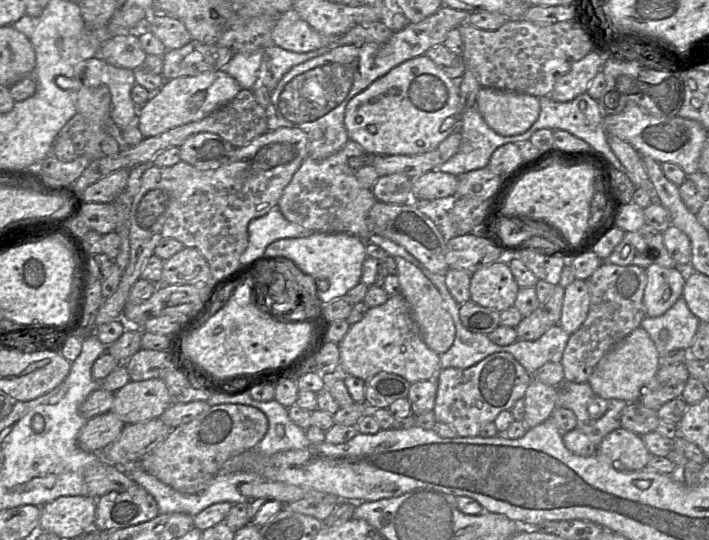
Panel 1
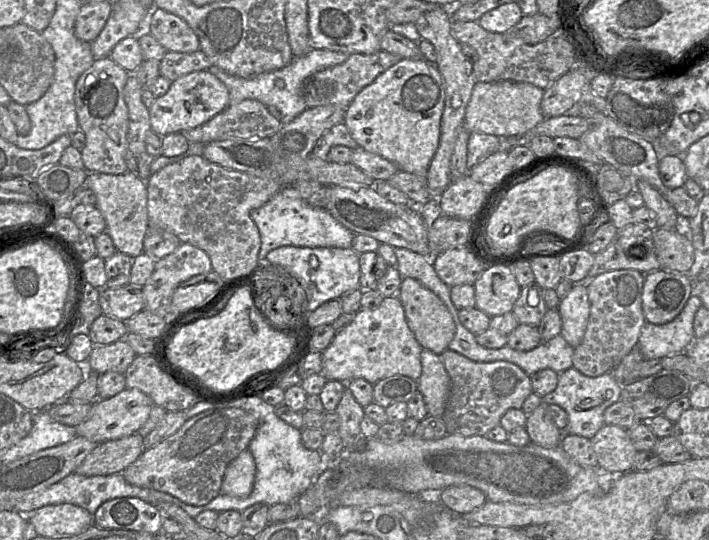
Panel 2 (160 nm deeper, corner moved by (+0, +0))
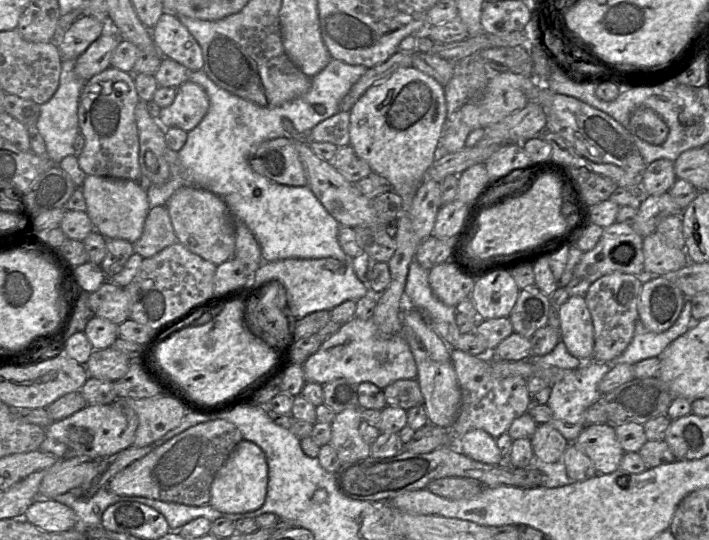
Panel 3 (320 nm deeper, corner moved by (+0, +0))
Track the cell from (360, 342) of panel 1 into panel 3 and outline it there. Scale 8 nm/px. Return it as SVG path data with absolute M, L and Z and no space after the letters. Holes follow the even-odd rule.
M353 317L322 342L318 350L302 365L306 382L321 385L338 378L360 384L370 382L382 390L396 380L416 379L417 366L408 342L402 334L382 334L371 319Z

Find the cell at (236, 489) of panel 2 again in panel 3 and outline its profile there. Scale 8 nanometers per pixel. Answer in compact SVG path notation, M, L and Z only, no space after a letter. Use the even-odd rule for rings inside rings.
M242 439L216 473L211 486L210 505L224 513L245 513L260 508L266 499L268 465L263 450Z

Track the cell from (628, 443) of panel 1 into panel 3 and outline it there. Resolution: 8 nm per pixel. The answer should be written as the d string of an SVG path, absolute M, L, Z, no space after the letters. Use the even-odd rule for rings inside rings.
M610 423L586 425L573 445L592 461L597 474L610 474L619 469L625 454L615 426Z

